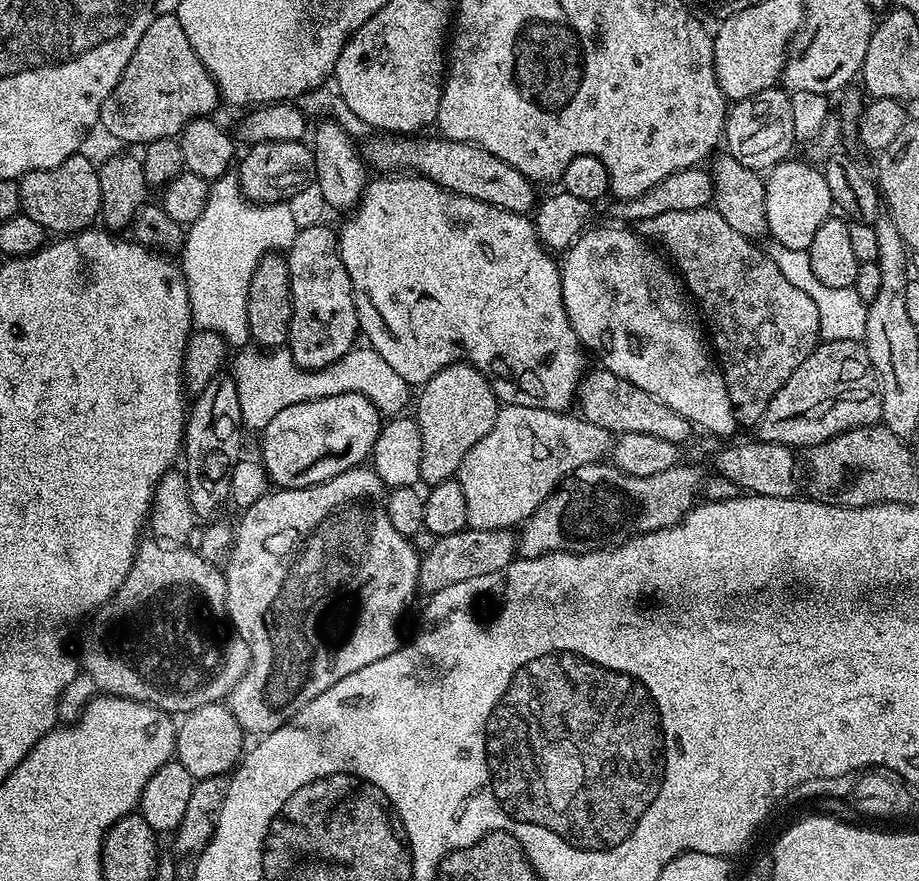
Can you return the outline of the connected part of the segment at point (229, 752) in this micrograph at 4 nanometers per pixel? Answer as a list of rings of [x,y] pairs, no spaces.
[[[227,703],[199,704],[181,720],[184,721],[179,721],[176,730],[174,756],[182,766],[186,766],[186,770],[190,770],[193,781],[231,773],[240,763],[246,751],[246,743],[244,744],[246,733],[234,718],[232,711],[228,709]]]

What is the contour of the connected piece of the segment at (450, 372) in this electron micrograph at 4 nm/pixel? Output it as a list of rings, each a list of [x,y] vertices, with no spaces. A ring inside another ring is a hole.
[[[467,362],[446,366],[427,380],[419,392],[414,419],[422,430],[420,479],[431,486],[453,479],[460,471],[462,458],[470,454],[470,446],[490,434],[496,421],[498,401],[487,378]]]

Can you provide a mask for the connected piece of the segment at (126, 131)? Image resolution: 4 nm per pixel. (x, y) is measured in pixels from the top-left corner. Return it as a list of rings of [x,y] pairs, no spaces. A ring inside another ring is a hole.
[[[176,15],[156,16],[138,41],[118,86],[102,102],[98,124],[124,144],[147,146],[158,138],[179,137],[192,120],[211,117],[221,100],[214,78],[194,54]]]

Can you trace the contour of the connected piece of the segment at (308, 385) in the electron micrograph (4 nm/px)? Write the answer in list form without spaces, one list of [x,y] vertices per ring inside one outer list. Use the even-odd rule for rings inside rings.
[[[245,346],[235,353],[231,361],[230,375],[238,386],[238,406],[242,409],[245,429],[263,430],[270,418],[277,416],[286,406],[298,402],[334,398],[334,394],[362,394],[374,402],[381,414],[400,414],[408,404],[410,385],[398,375],[382,354],[370,346],[354,346],[338,362],[319,370],[300,367],[287,347],[261,350],[256,346]]]

